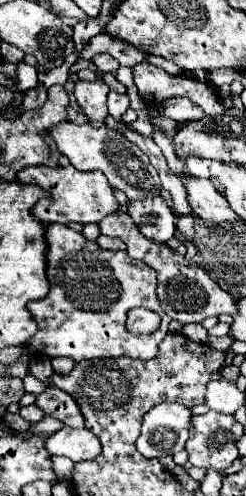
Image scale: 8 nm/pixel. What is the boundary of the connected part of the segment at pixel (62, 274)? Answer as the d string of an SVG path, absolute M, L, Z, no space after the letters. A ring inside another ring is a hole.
M49 225L49 227L47 227L47 239L51 241L51 245L49 245L49 263L47 263L47 277L49 277L49 283L51 283L51 291L49 291L49 295L47 295L45 299L29 303L29 313L33 315L33 319L35 319L37 327L39 327L37 333L33 335L33 339L27 341L27 343L31 345L31 353L33 353L35 357L71 357L71 359L75 359L75 361L81 361L81 359L101 359L101 357L121 357L121 355L131 357L131 359L143 359L143 361L153 359L153 357L159 353L159 343L161 343L161 339L167 335L167 325L169 325L169 321L171 321L171 319L161 311L161 305L159 305L159 299L157 299L157 293L155 293L155 289L157 289L157 283L155 283L157 275L153 275L153 271L149 271L149 267L145 267L145 263L137 263L137 261L129 259L127 251L105 251L105 249L101 249L97 243L87 243L87 247L67 247L67 233L77 233L77 231L69 229L67 225ZM133 307L145 307L145 309L157 311L157 313L161 315L161 327L159 327L153 335L131 335L131 333L125 329L125 319L127 319L127 311L133 309Z

